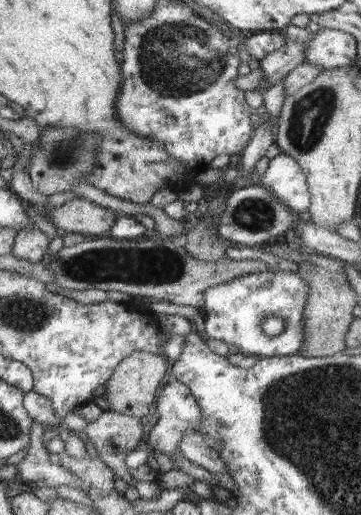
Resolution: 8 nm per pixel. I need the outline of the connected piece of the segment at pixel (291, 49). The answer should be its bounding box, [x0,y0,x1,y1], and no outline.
[259,24,313,87]

